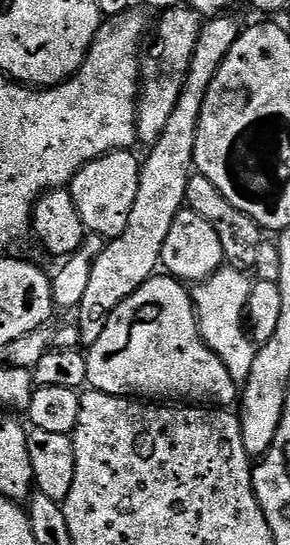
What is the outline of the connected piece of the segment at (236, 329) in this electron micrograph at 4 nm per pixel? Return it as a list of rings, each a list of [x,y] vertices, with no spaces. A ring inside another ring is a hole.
[[[223,268],[206,281],[197,283],[192,290],[202,338],[210,345],[210,350],[216,352],[220,360],[224,360],[228,372],[235,376],[249,375],[256,353],[255,343],[244,329],[244,319],[247,317],[246,305],[250,299],[252,285],[251,279],[246,279],[246,274],[247,271],[242,268]]]

